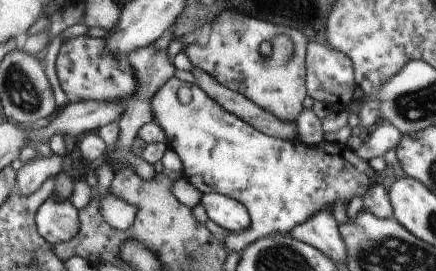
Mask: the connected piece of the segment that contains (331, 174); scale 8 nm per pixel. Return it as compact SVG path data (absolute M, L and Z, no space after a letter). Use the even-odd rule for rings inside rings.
M173 76L169 77L169 81L157 91L151 95L151 113L153 113L153 120L157 122L157 125L165 131L167 135L168 143L167 146L172 148L179 159L183 163L183 176L195 189L199 189L201 193L220 193L226 195L227 197L232 197L242 203L249 212L249 229L237 234L229 234L225 237L222 242L225 245L225 251L227 255L231 252L241 253L245 249L246 245L251 245L254 241L267 237L269 235L275 235L275 233L289 234L289 231L301 223L305 223L307 219L311 219L315 213L319 211L332 211L333 205L335 203L349 203L353 197L363 197L365 191L377 182L378 172L373 170L373 167L367 163L364 159L361 159L354 150L347 144L338 144L336 142L328 142L325 139L322 142L319 142L318 145L308 146L301 141L289 141L282 140L279 138L274 138L268 135L265 135L263 132L253 129L251 125L247 125L245 121L241 121L238 117L235 117L229 111L224 110L221 105L219 105L214 99L211 99L207 93L205 93L199 86L193 83L181 81L179 78Z

